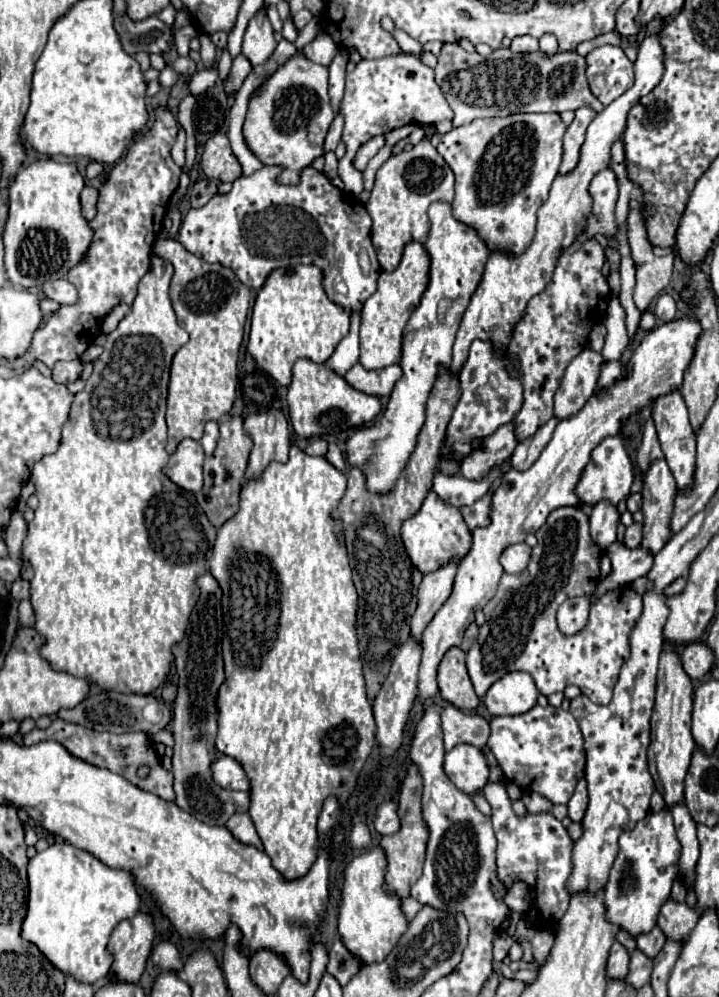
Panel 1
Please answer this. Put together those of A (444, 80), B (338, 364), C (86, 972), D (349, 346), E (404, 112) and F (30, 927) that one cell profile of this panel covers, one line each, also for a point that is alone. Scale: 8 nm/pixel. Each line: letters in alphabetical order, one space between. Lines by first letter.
A
B D
C F
E

